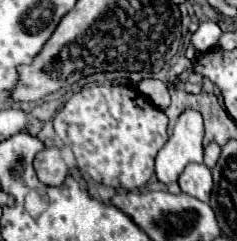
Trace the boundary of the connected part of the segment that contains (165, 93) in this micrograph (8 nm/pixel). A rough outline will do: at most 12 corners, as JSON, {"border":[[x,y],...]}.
{"border":[[143,78],[137,90],[157,108],[171,102],[163,80]]}

